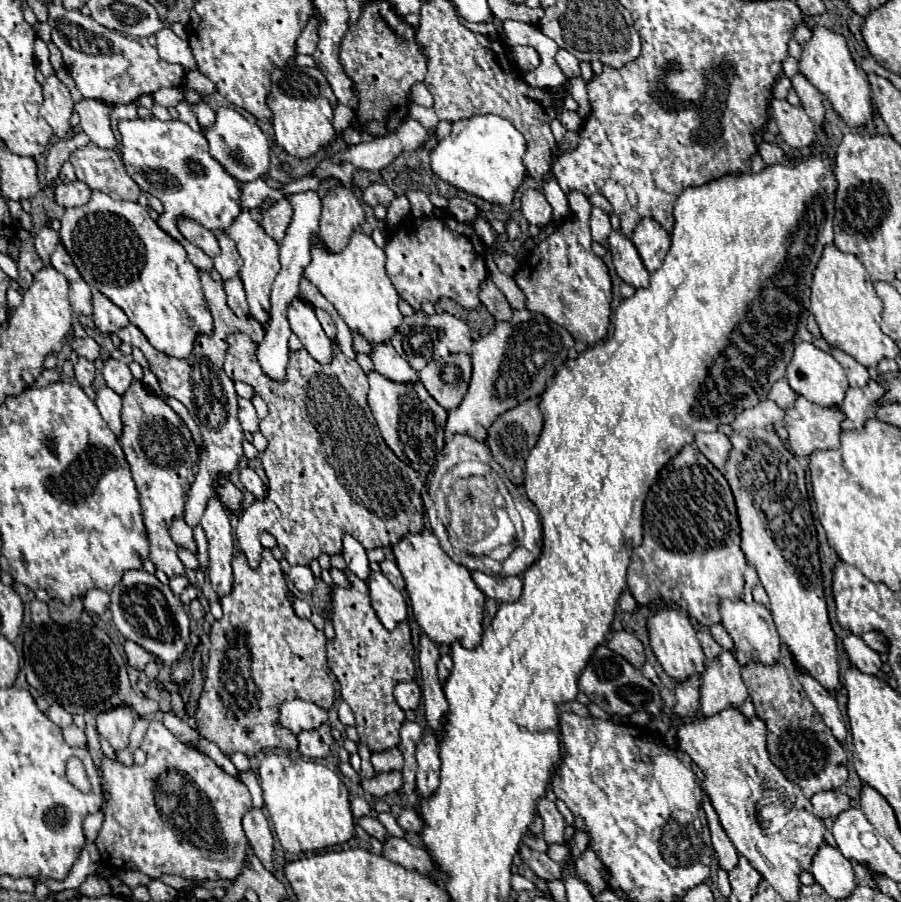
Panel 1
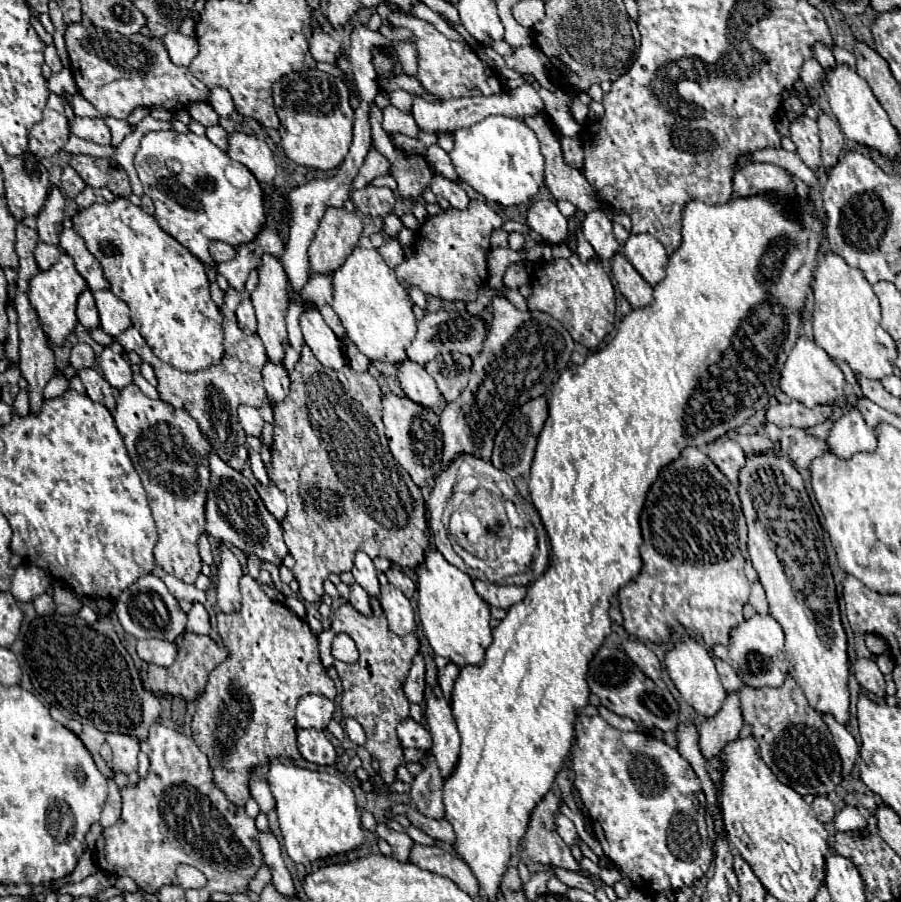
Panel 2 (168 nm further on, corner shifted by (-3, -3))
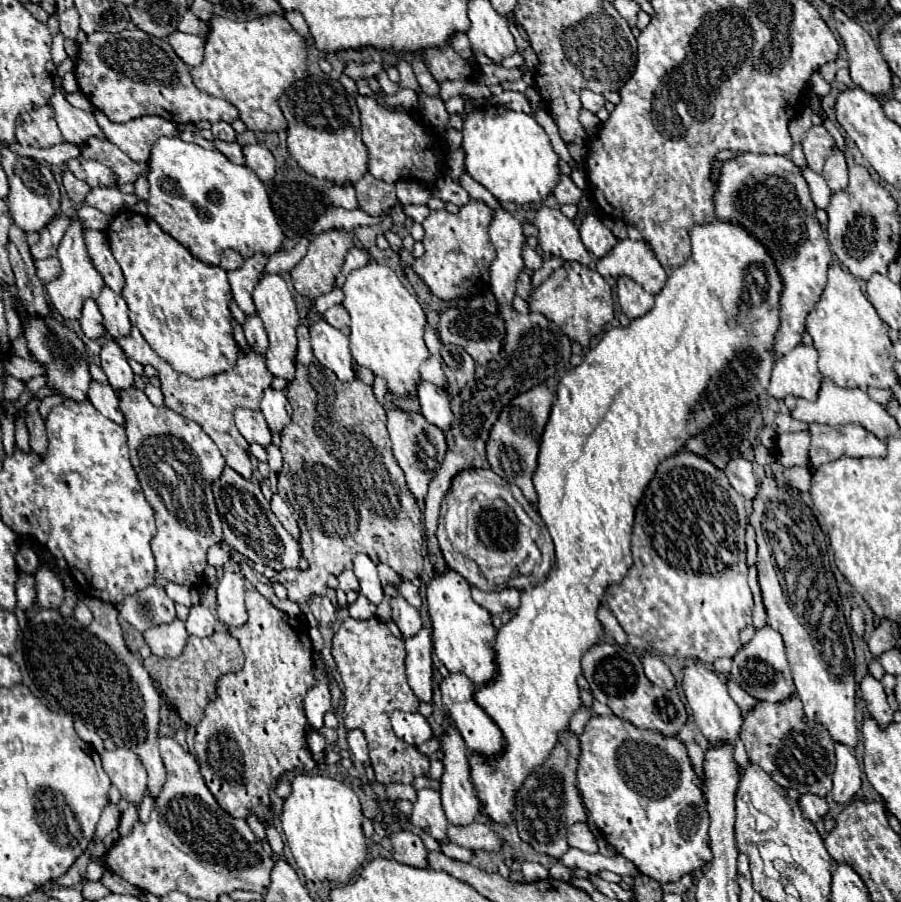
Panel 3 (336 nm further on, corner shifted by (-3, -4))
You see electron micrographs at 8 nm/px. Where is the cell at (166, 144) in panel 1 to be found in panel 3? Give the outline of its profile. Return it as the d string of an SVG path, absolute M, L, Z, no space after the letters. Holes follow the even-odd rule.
M163 136L153 146L147 180L151 186L151 194L147 200L149 218L155 220L177 242L185 244L185 248L189 248L189 252L193 252L193 256L197 256L201 262L213 266L219 264L219 258L227 248L239 252L243 258L253 256L253 252L265 252L265 256L271 256L281 250L285 234L273 214L265 184L255 176L253 170L229 162L225 156L221 156L221 152L205 150L197 144L183 142L177 136Z

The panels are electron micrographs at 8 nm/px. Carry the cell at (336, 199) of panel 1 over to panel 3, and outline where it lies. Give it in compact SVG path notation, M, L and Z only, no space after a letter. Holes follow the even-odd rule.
M329 230L329 232L321 232L319 236L315 236L307 248L307 254L303 256L303 260L291 270L291 280L295 290L305 296L305 298L319 298L327 292L333 290L335 286L335 278L341 272L341 266L345 262L347 252L353 248L353 240L347 232L341 230Z

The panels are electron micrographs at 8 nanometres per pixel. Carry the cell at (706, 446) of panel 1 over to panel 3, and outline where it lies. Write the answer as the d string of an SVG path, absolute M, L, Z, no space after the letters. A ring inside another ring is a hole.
M733 458L729 460L727 468L725 468L725 474L729 478L729 484L745 498L745 500L753 500L757 496L757 488L759 488L759 482L753 474L753 468L751 468L751 462L747 462L745 458Z

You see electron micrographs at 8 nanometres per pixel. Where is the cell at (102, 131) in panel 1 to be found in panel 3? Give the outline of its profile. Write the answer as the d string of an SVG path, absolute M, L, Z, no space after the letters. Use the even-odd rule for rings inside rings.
M55 92L55 96L51 98L49 106L53 106L55 112L55 120L57 126L63 134L63 140L69 144L77 144L81 146L89 136L97 136L101 140L105 140L105 134L101 132L101 128L97 126L93 114L83 112L79 108L73 108L63 96L61 92Z

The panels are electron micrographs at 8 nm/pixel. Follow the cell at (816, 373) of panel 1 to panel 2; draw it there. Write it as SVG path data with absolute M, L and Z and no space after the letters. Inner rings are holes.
M799 337L797 345L789 353L785 367L781 371L781 391L787 393L791 399L801 401L805 407L813 409L817 405L831 405L841 399L843 389L845 389L845 377L841 369L831 361L831 357L815 343L809 341L807 337Z

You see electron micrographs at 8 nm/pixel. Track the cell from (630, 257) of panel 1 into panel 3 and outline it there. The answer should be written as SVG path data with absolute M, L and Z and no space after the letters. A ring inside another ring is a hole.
M619 278L617 298L619 298L621 310L627 314L629 320L635 320L637 316L647 314L653 308L653 296L649 292L645 292L631 278Z

